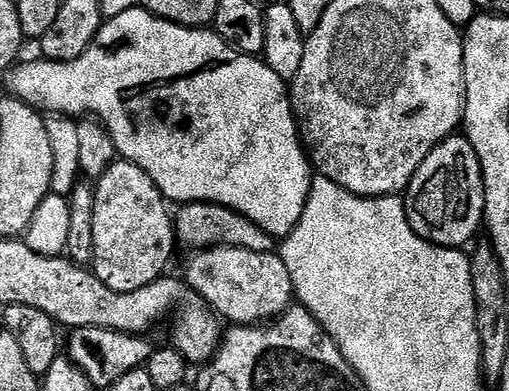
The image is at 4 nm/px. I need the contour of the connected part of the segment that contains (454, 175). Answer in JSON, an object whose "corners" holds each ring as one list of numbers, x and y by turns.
{"corners":[[444,138,419,164,419,172,415,172,403,201,411,228,423,240,436,246,468,247,478,237,477,229,482,229,485,220,485,181,479,156,475,156,468,138]]}

